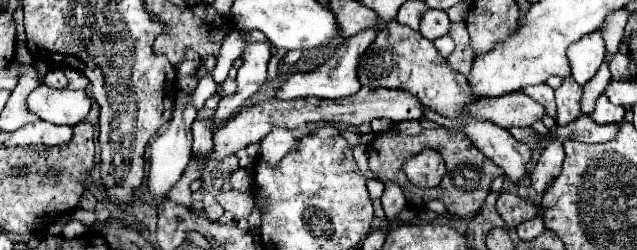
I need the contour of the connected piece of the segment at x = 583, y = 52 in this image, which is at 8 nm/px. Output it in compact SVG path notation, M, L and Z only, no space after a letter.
M591 32L577 40L577 44L569 46L569 62L571 62L571 76L583 86L589 82L603 62L605 40L603 32Z

